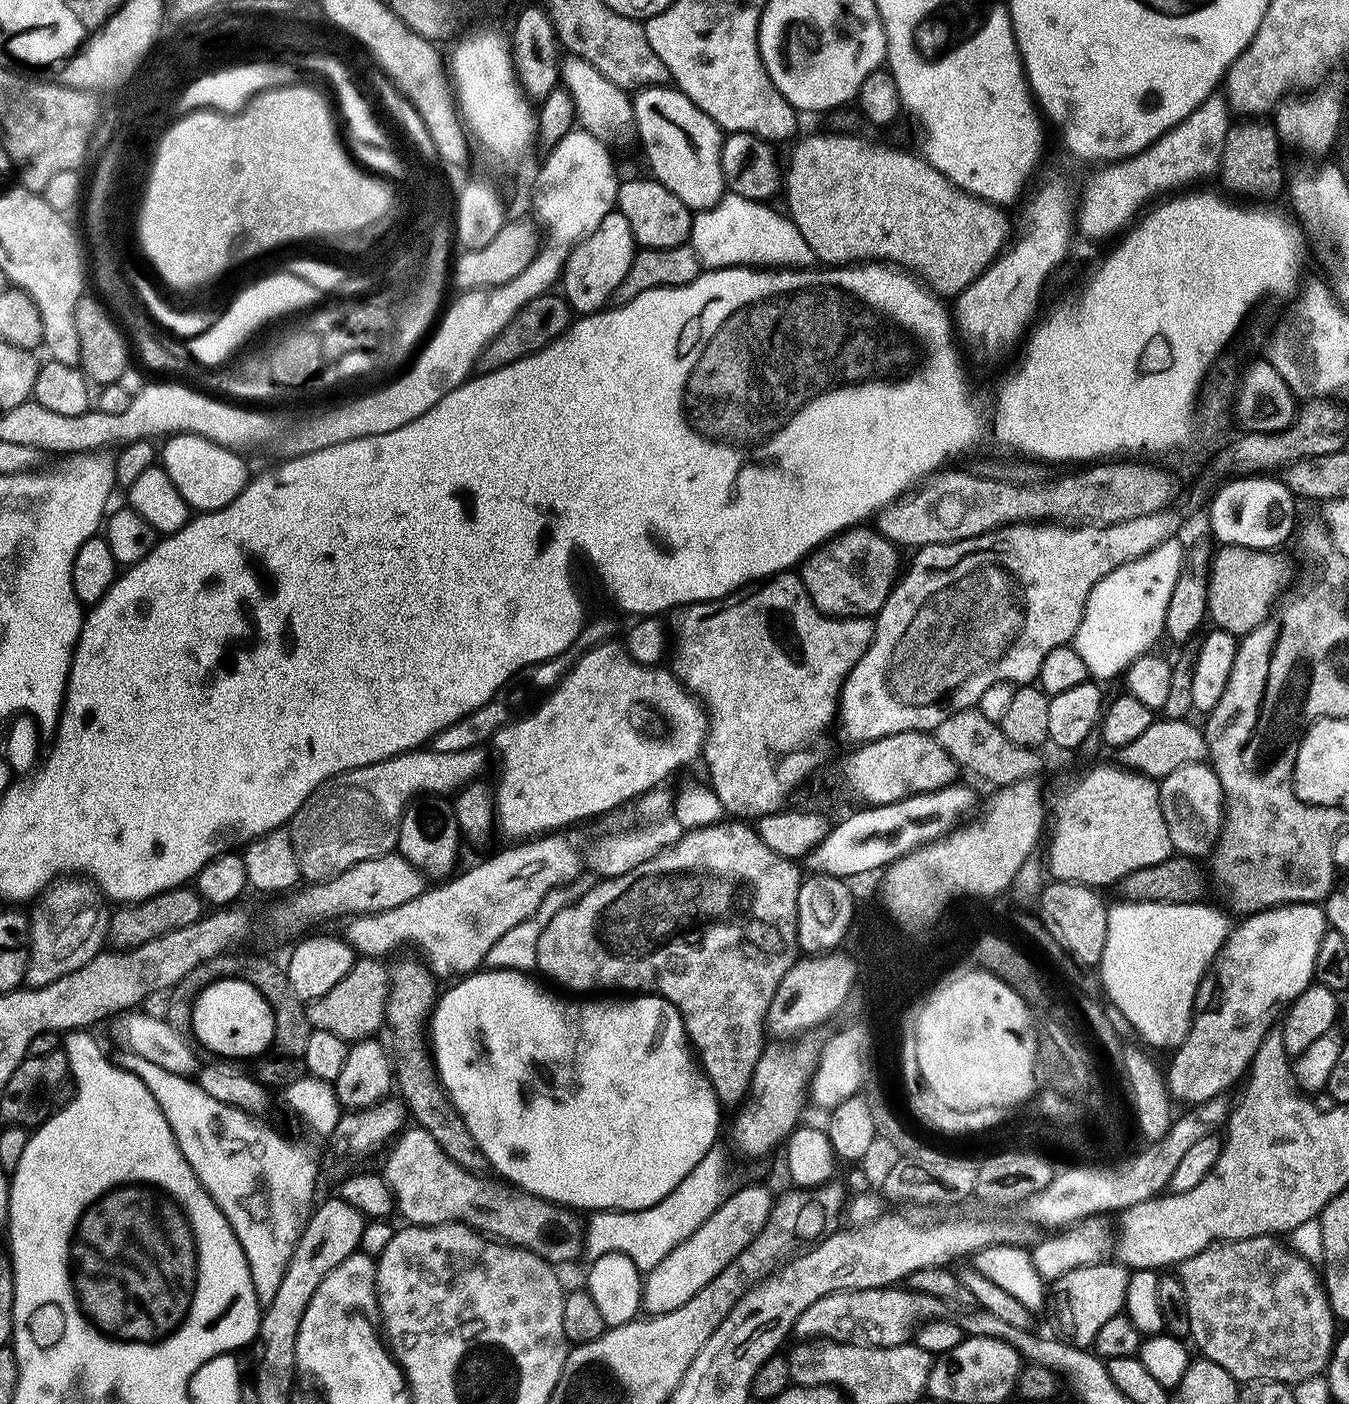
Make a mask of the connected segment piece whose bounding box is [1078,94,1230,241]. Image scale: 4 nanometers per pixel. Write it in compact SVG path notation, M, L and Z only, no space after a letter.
M1213 94L1186 119L1178 122L1178 126L1159 136L1146 150L1125 160L1097 167L1093 171L1096 173L1085 182L1084 193L1078 196L1079 235L1081 232L1088 240L1111 241L1137 219L1138 213L1149 202L1165 194L1187 189L1195 185L1192 184L1195 180L1215 177L1230 127L1228 116L1230 109L1227 99L1223 95Z

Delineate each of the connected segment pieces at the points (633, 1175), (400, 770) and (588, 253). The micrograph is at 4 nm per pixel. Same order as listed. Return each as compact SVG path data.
M504 968L499 970L477 970L463 978L457 979L453 983L456 985L449 992L441 991L439 993L430 1017L430 1055L436 1070L436 1078L439 1080L441 1088L448 1093L448 1099L451 1100L458 1114L464 1120L470 1130L470 1134L474 1138L474 1142L478 1142L482 1154L488 1159L491 1171L493 1173L496 1171L500 1175L500 1178L507 1181L509 1185L519 1188L520 1191L529 1192L543 1200L549 1200L551 1204L563 1204L564 1207L573 1210L588 1208L587 1210L637 1212L638 1210L649 1208L658 1202L662 1202L662 1198L666 1198L666 1194L670 1194L670 1190L674 1190L674 1186L678 1186L678 1182L682 1182L682 1178L686 1178L686 1174L690 1174L690 1170L694 1170L694 1166L698 1166L698 1162L702 1162L702 1158L706 1158L709 1150L717 1147L718 1140L716 1140L716 1135L720 1132L720 1111L722 1111L722 1105L717 1100L712 1089L712 1083L708 1080L708 1075L704 1073L704 1069L700 1067L697 1057L689 1045L688 1036L684 1032L684 1023L680 1017L680 1011L669 1000L665 1000L659 994L632 994L627 998L620 998L624 1000L592 1000L596 998L563 1000L560 996L552 997L542 985L535 984L530 977L532 976Z
M480 748L462 750L454 754L442 754L431 750L402 752L391 760L341 772L339 776L326 781L321 788L315 788L287 825L301 877L308 882L329 880L331 876L342 874L342 870L346 870L352 864L393 851L400 839L400 819L405 806L421 794L452 794L471 783L481 775L479 772L484 768L482 753Z
M619 210L608 212L606 218L598 222L596 229L573 247L568 261L564 263L562 295L573 313L591 314L601 311L612 300L614 290L618 290L618 282L626 278L626 270L630 270L630 262L637 251L638 245L630 230L630 222L626 222Z

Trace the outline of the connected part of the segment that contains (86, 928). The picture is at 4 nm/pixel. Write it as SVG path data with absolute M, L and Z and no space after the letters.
M87 878L53 880L31 905L24 984L29 988L50 986L50 982L74 974L74 970L86 966L86 962L105 951L110 919L107 906L100 889Z

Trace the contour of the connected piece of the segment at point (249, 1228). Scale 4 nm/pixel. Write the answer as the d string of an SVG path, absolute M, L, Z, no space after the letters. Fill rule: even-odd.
M122 1050L115 1058L114 1062L120 1068L124 1068L127 1072L134 1074L146 1086L152 1094L155 1101L158 1102L159 1108L166 1116L166 1122L170 1124L171 1132L175 1136L176 1144L182 1150L183 1157L190 1163L191 1169L194 1170L195 1176L202 1182L203 1188L211 1196L211 1200L222 1210L222 1214L226 1218L226 1222L230 1222L230 1230L234 1230L234 1238L238 1238L238 1246L242 1246L242 1254L246 1254L246 1262L250 1266L250 1278L254 1278L254 1294L258 1294L258 1302L261 1306L267 1306L270 1302L274 1302L274 1294L278 1291L278 1285L282 1282L282 1274L286 1274L286 1266L290 1262L290 1254L294 1254L294 1246L300 1237L302 1227L302 1216L300 1220L300 1211L303 1208L311 1209L314 1204L312 1195L316 1192L316 1164L312 1161L312 1156L299 1144L296 1140L287 1140L280 1132L275 1132L272 1128L267 1128L255 1115L242 1111L229 1104L218 1102L216 1098L210 1098L210 1094L206 1094L200 1089L199 1083L193 1082L187 1076L179 1076L171 1074L170 1071L162 1069L154 1062L149 1062L146 1058L136 1055L133 1052Z

